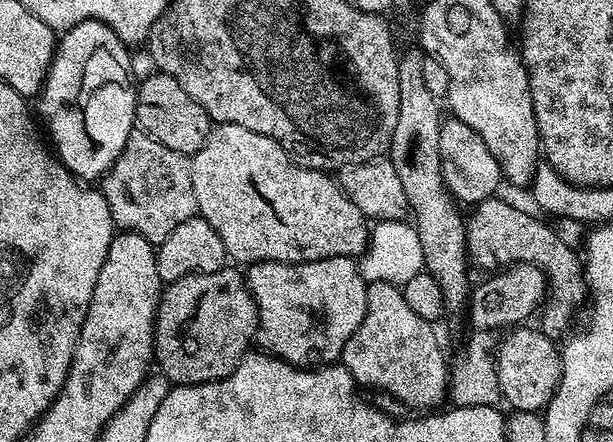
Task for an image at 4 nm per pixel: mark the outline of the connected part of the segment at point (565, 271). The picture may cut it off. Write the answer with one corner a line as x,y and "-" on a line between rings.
495,196
487,201
479,201
469,212
470,217
468,213
466,221
466,252
469,260
490,269
486,271
497,270
498,261
536,266
546,276
546,299
540,309
542,334
551,339
565,338
578,304
581,301
583,304
588,297
584,261
579,250
563,241
553,224
545,225
541,216
516,211

